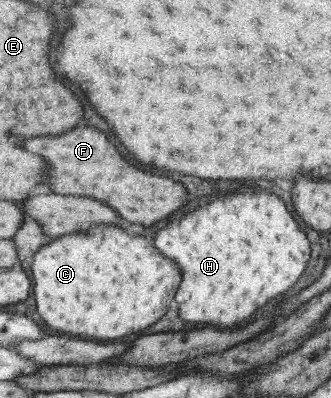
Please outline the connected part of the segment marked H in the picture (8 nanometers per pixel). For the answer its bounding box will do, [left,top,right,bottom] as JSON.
[152,192,311,328]

